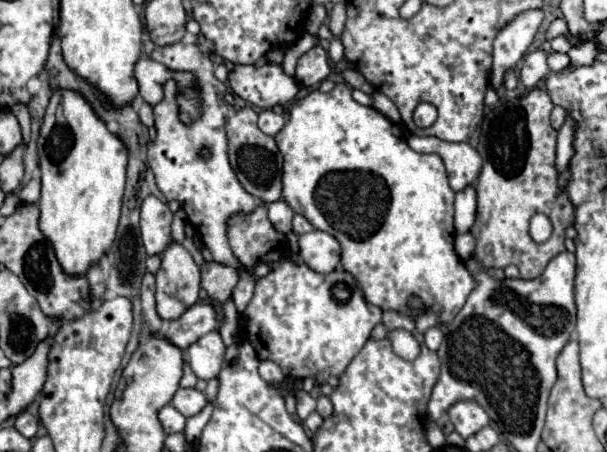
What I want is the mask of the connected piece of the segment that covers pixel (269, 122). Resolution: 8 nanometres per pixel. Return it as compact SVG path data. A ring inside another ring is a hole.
M263 110L259 114L259 128L269 134L269 136L275 136L281 128L285 126L285 118L281 114L275 114L273 110Z

